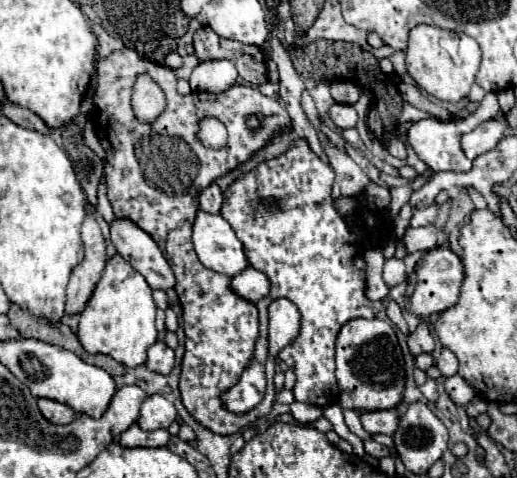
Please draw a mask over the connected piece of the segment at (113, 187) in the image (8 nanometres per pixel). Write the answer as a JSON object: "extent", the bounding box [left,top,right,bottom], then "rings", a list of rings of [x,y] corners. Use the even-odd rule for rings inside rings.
{"extent":[93,49,291,435],"rings":[[[121,49],[97,61],[97,91],[93,103],[97,109],[95,131],[103,149],[107,151],[107,197],[113,205],[115,217],[127,217],[135,221],[149,235],[167,233],[163,251],[169,257],[171,269],[177,277],[175,291],[183,305],[183,329],[187,335],[179,379],[183,405],[195,417],[195,421],[209,431],[217,435],[239,433],[245,425],[251,425],[271,411],[275,401],[275,365],[265,365],[267,391],[263,401],[241,417],[225,417],[221,395],[241,379],[241,373],[253,359],[255,343],[259,339],[259,313],[255,303],[239,297],[231,289],[231,277],[207,269],[199,261],[191,241],[191,227],[199,211],[199,193],[215,179],[227,175],[237,165],[251,159],[251,155],[263,149],[275,133],[291,129],[289,113],[277,103],[275,97],[267,97],[249,85],[233,85],[217,95],[199,91],[179,95],[175,89],[173,71],[139,57],[133,49]],[[139,73],[151,75],[167,95],[167,109],[151,125],[139,123],[135,119],[131,95],[125,93],[125,89],[133,87]],[[209,115],[223,121],[227,127],[229,145],[223,149],[207,149],[197,139],[197,121]],[[247,115],[261,115],[265,119],[263,127],[251,131],[245,123]],[[146,215],[159,216],[151,217],[157,219],[157,223],[153,219],[148,223]]]}

